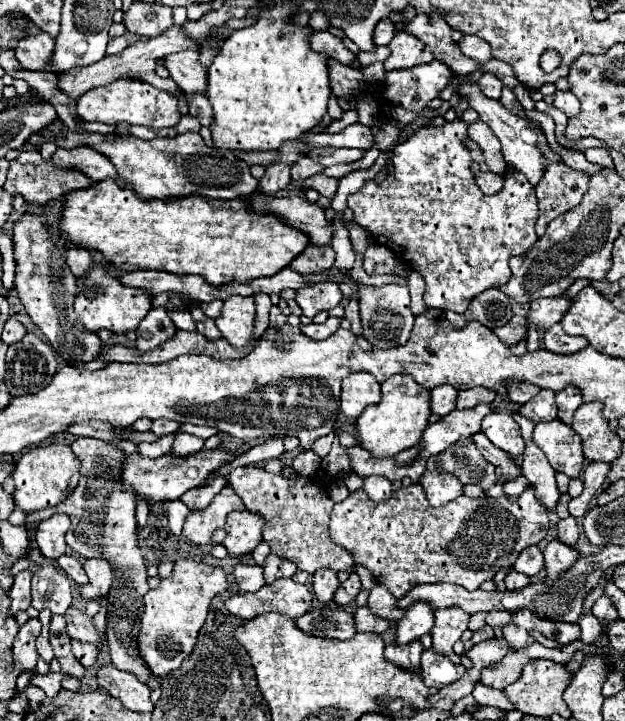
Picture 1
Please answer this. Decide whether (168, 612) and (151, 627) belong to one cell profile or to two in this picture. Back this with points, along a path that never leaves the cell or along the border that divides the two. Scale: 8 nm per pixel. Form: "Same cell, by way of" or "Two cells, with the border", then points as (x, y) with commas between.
Same cell, by way of (158, 622)

